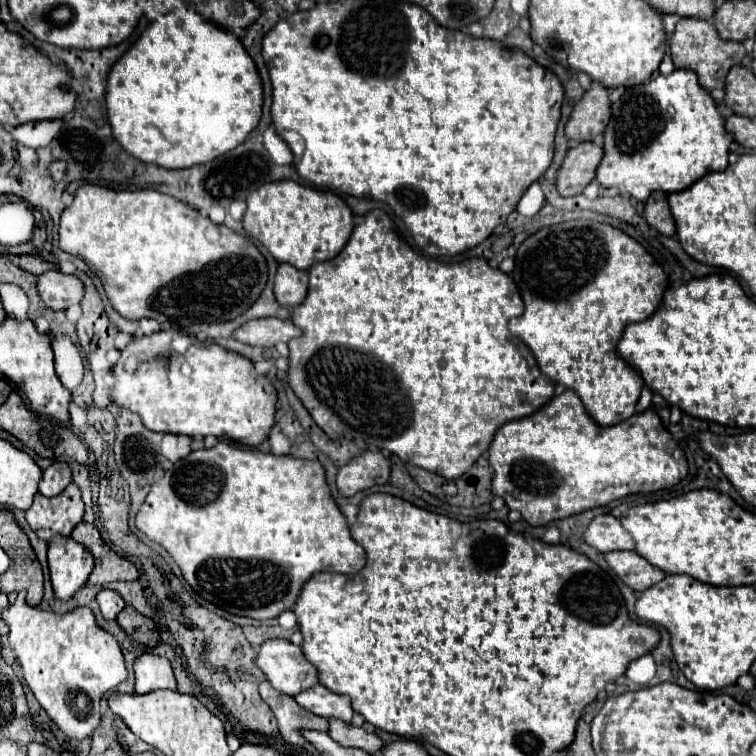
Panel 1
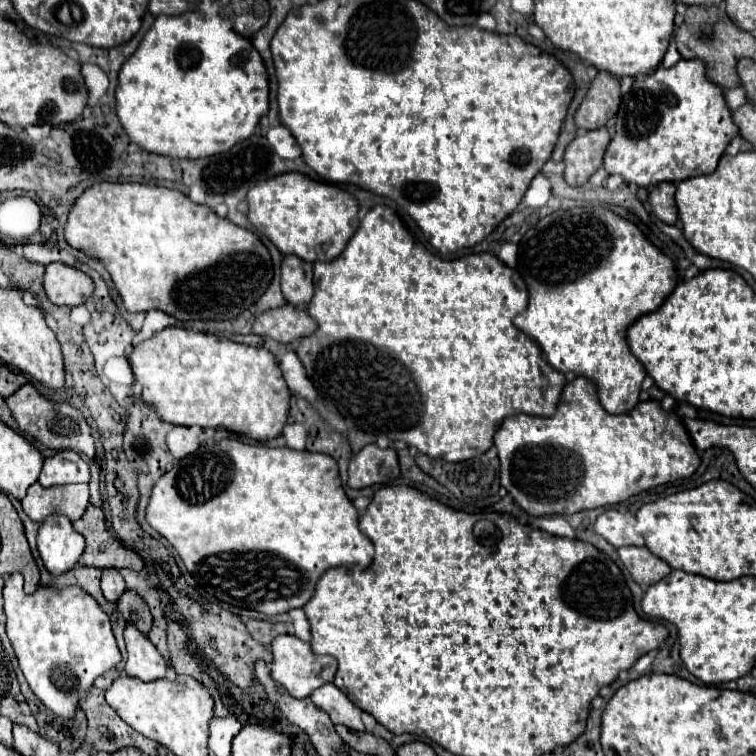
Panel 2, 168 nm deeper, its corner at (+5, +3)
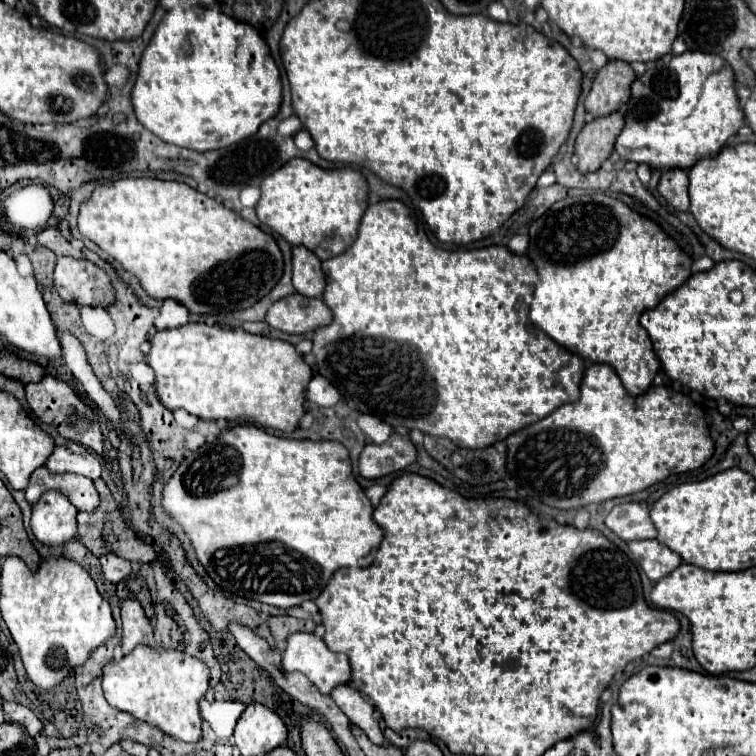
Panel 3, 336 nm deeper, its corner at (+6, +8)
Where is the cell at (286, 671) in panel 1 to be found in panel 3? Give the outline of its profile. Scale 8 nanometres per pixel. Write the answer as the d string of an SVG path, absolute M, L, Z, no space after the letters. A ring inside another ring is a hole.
M296 632L296 634L288 636L288 646L282 654L282 666L288 672L290 670L302 672L322 694L330 694L336 686L348 684L352 678L352 668L350 668L348 656L330 652L322 638L318 638L316 634L306 634L306 632Z

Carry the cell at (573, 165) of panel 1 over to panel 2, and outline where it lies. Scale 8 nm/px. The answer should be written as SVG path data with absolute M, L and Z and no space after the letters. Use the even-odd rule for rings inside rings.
M605 127L577 135L565 149L563 179L567 185L577 187L587 183L587 179L601 167L605 147L609 145L609 133Z

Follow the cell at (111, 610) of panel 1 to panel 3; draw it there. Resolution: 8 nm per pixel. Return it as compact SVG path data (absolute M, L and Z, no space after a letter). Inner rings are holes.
M104 554L100 556L100 564L102 564L102 574L108 582L118 584L120 580L124 580L126 576L132 574L132 566L128 560L116 556L116 554Z

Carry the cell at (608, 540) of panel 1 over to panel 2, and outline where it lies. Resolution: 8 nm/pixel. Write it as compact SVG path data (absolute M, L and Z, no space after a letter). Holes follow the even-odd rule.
M609 509L595 521L595 533L601 535L613 547L621 545L643 545L643 537L635 531L635 517L627 511Z

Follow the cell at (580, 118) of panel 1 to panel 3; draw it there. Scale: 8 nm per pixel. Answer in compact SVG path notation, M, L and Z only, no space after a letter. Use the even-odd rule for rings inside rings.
M608 62L592 82L592 90L584 102L586 110L596 118L620 110L622 102L626 104L630 100L630 86L634 80L636 72L630 68L628 62Z

